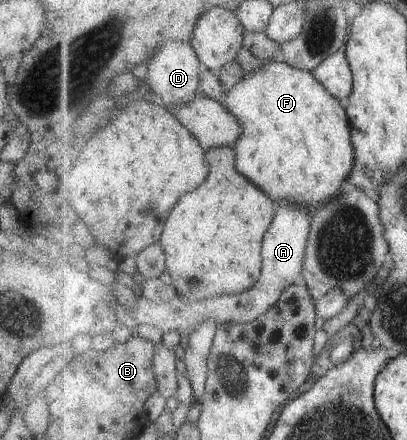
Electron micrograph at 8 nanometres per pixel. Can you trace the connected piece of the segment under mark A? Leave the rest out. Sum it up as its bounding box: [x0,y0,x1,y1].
[127,201,311,336]

